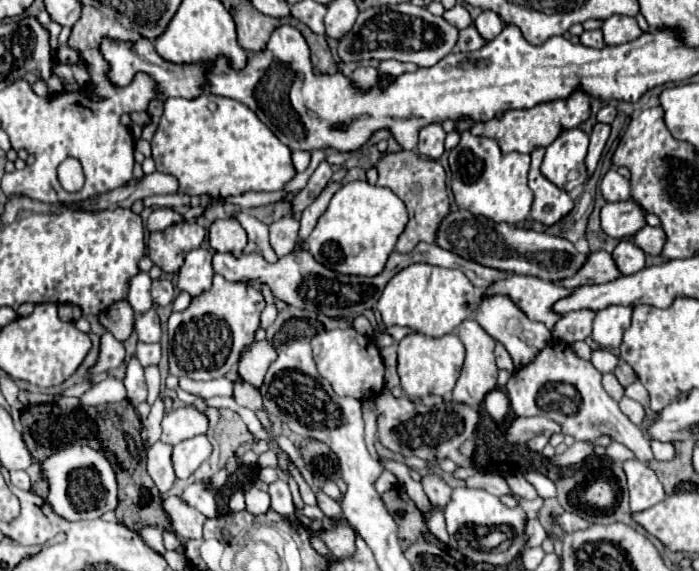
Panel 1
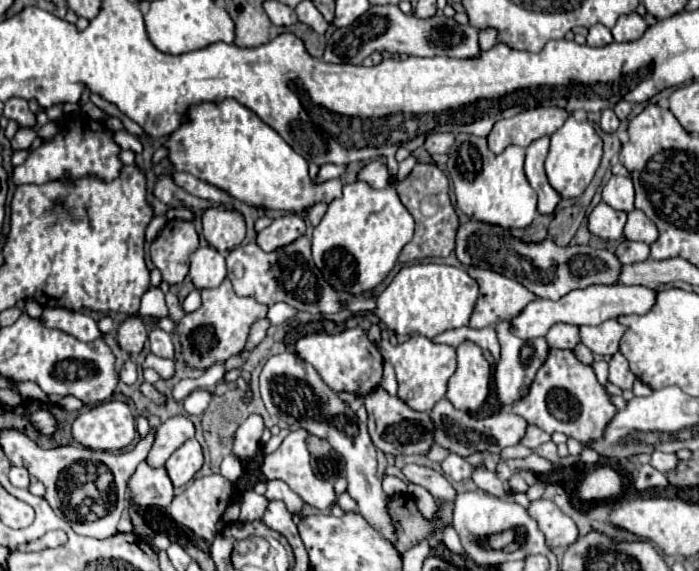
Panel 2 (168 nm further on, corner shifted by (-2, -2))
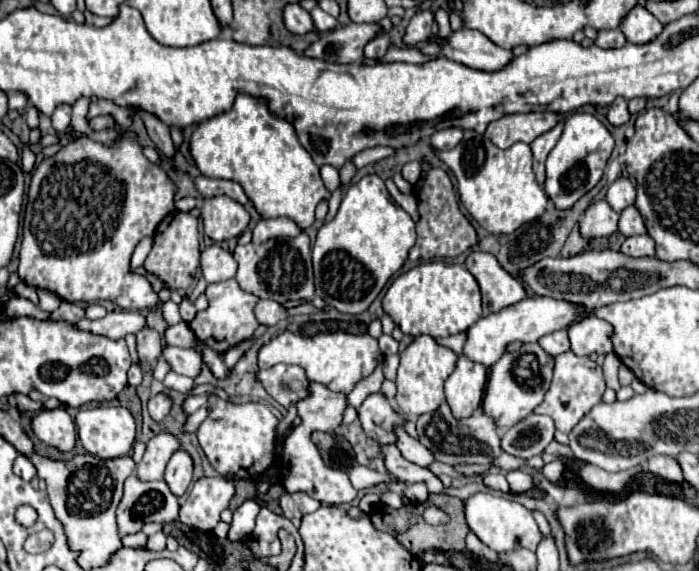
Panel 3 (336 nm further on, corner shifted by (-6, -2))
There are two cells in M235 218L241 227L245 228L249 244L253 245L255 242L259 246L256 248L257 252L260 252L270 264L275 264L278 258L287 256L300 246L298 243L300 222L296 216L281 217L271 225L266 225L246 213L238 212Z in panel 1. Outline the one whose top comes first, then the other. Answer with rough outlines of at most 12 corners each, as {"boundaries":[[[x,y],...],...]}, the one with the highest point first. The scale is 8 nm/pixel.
{"boundaries":[[[246,213],[235,218],[245,228],[249,244],[259,246],[265,261],[278,256],[269,241],[268,225]],[[281,217],[269,227],[278,258],[299,248],[298,218]]]}

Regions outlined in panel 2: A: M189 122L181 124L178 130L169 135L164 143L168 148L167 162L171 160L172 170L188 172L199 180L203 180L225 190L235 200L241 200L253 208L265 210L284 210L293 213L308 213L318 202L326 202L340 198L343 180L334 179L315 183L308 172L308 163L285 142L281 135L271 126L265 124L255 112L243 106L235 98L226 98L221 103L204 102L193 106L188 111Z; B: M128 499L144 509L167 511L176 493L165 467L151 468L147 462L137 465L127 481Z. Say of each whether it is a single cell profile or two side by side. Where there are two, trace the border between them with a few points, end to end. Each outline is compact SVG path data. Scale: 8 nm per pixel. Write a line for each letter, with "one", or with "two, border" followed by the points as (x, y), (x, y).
A: one
B: one

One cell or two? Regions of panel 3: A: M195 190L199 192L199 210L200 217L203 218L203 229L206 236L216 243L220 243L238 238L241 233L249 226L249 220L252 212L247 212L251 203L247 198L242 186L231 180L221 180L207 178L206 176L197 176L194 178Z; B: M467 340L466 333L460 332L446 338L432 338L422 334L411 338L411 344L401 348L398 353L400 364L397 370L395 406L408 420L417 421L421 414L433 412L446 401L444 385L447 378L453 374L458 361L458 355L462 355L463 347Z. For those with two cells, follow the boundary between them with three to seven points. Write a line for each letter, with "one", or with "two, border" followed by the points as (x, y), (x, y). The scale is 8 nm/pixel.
A: two, border (201, 197), (223, 194), (246, 207)
B: two, border (436, 338), (437, 342), (449, 347), (457, 355)

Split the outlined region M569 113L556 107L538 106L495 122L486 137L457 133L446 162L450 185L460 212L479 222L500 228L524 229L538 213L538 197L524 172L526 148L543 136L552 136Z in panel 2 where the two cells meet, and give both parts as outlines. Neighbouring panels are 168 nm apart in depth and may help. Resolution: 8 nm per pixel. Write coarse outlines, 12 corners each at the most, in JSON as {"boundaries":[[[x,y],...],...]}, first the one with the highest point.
{"boundaries":[[[538,106],[495,122],[489,150],[527,148],[552,136],[569,113]],[[457,133],[446,162],[460,212],[524,229],[538,197],[526,148]]]}

